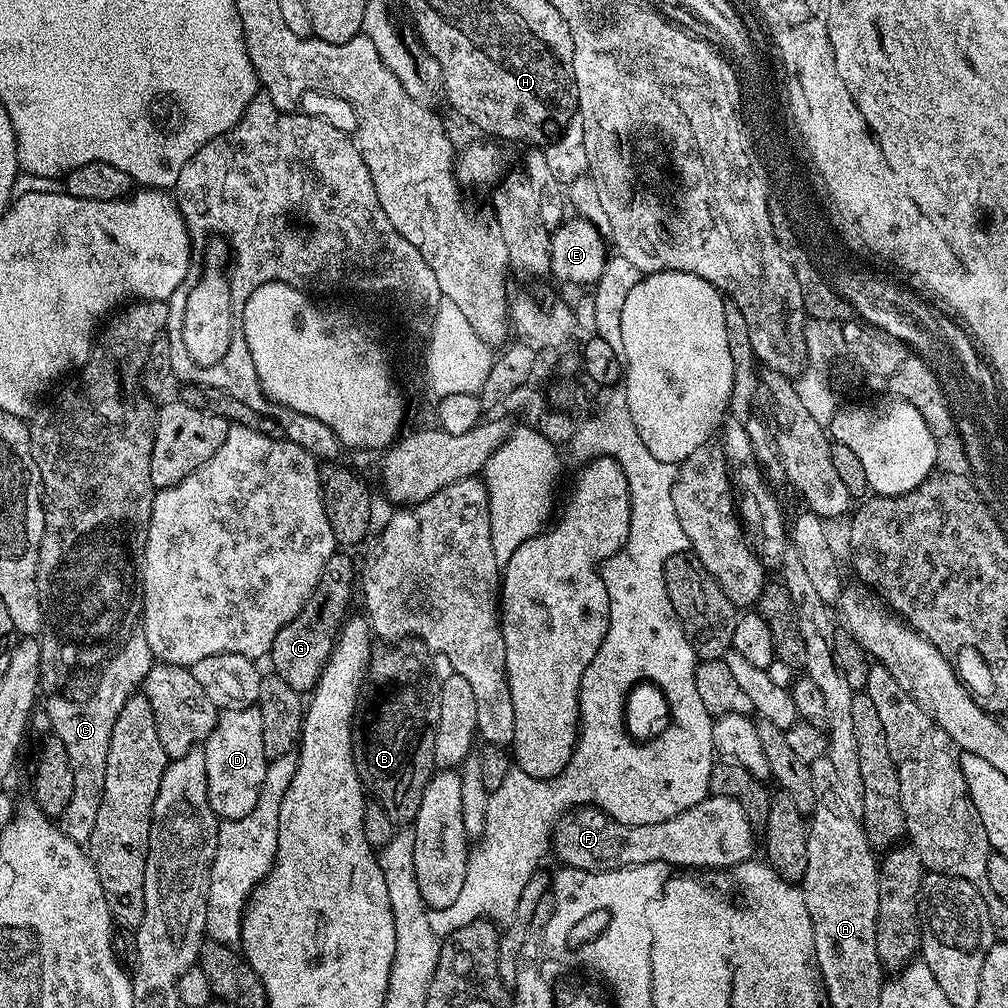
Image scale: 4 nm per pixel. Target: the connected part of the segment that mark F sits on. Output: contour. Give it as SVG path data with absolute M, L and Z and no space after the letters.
M709 794L702 802L698 802L690 810L682 810L674 818L668 818L666 822L654 822L650 826L630 826L619 824L616 820L610 820L598 808L581 806L565 815L555 825L550 837L551 855L556 855L559 862L566 868L577 868L588 871L614 871L619 868L642 866L644 863L664 862L676 870L696 870L692 868L732 868L739 869L740 865L747 864L758 852L758 836L754 833L754 825L734 802L734 798L714 796Z

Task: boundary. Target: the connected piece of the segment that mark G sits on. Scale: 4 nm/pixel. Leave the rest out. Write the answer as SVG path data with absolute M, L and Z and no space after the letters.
M338 550L330 558L330 562L322 566L322 578L318 578L318 586L314 586L310 598L304 603L300 613L286 626L282 626L282 630L278 630L278 638L274 638L274 646L270 653L271 671L280 676L282 682L286 682L286 686L301 694L311 693L316 683L320 681L320 675L324 673L324 667L330 658L333 646L336 645L344 621L350 615L348 607L352 604L352 591L355 593L358 588L358 564L344 552L347 551Z

